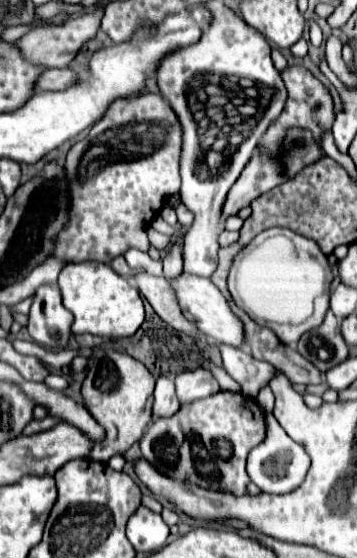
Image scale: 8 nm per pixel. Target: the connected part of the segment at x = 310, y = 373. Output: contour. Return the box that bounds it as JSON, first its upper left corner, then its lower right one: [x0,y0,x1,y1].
[243,322,321,384]

